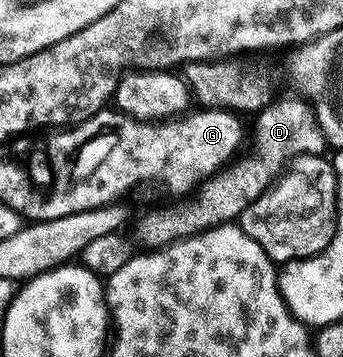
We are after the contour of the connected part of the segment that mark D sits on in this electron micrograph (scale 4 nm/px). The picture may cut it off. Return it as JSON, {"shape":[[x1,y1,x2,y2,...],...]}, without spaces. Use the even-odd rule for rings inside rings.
{"shape":[[292,97,274,99,258,111,251,132,251,153,240,155,223,166,212,177,205,179,190,196,184,197,187,199,145,213,138,220,132,237,137,237,145,245,142,247,160,248,201,234,211,227,230,225,240,219,242,212,269,188,290,160,302,154,322,155,327,143,316,124,312,106,300,97]]}

